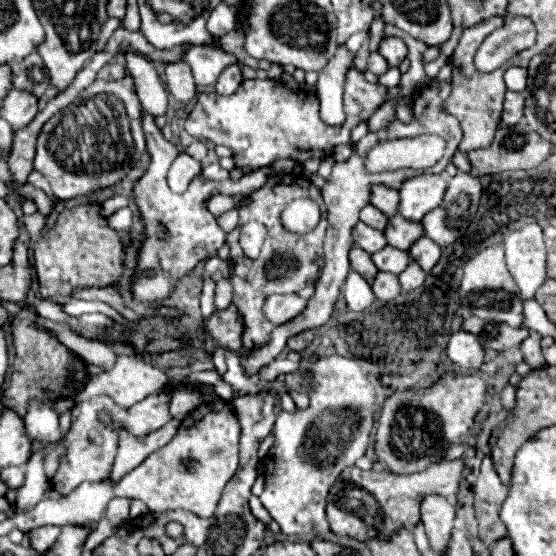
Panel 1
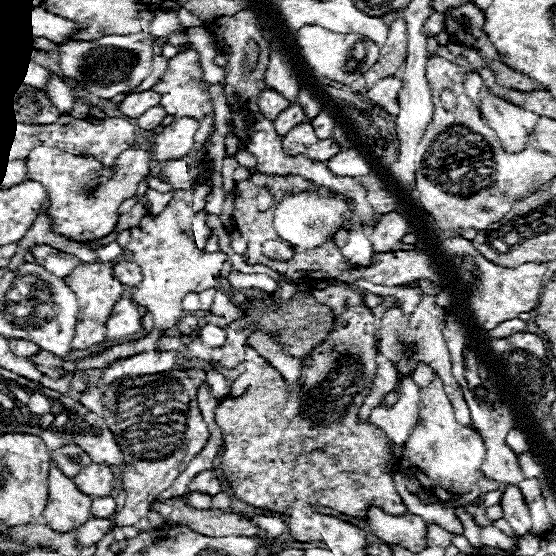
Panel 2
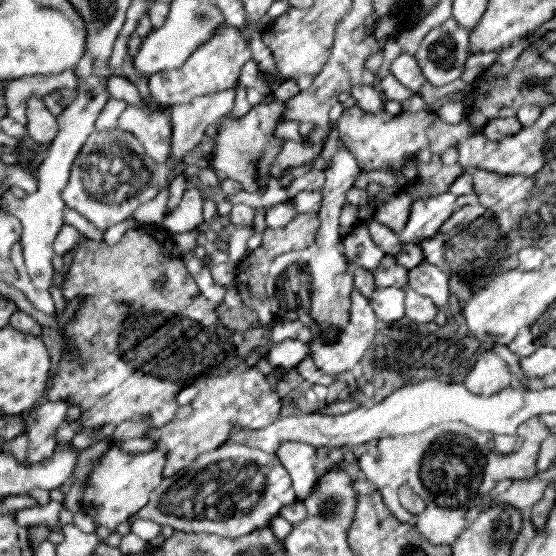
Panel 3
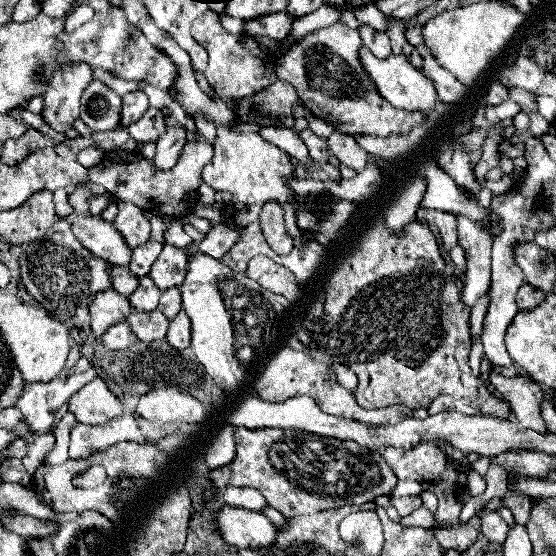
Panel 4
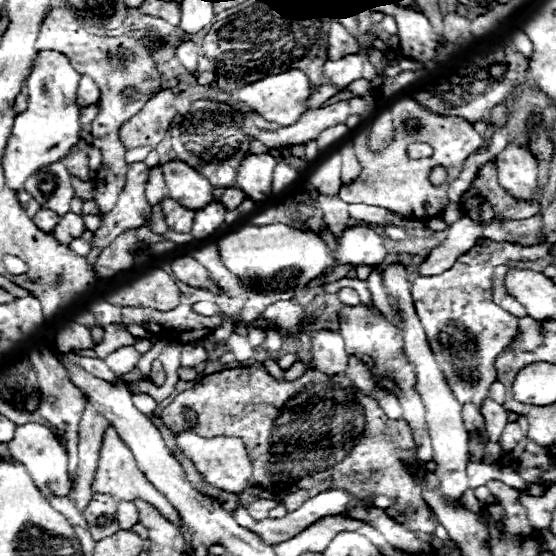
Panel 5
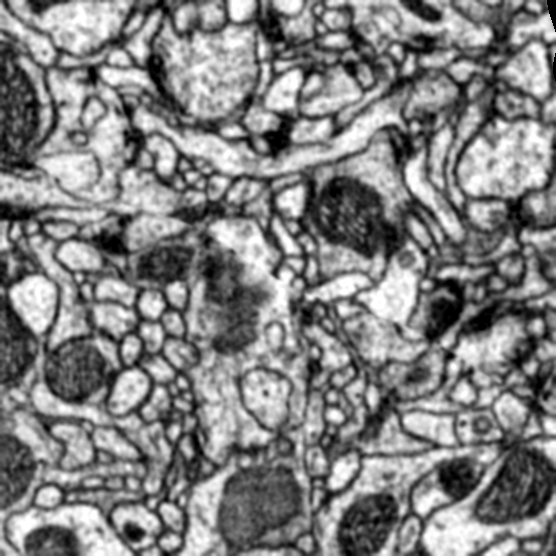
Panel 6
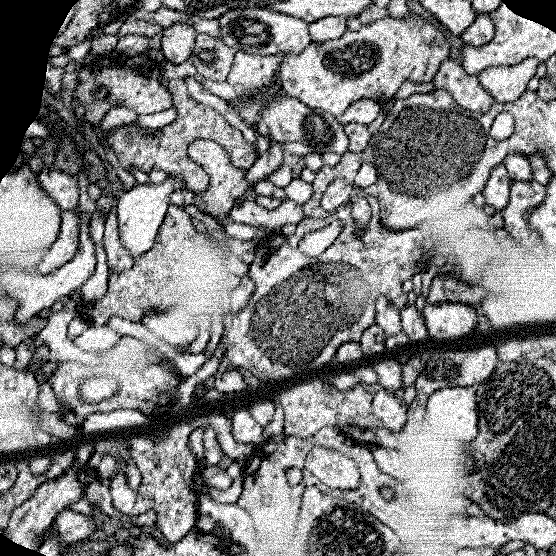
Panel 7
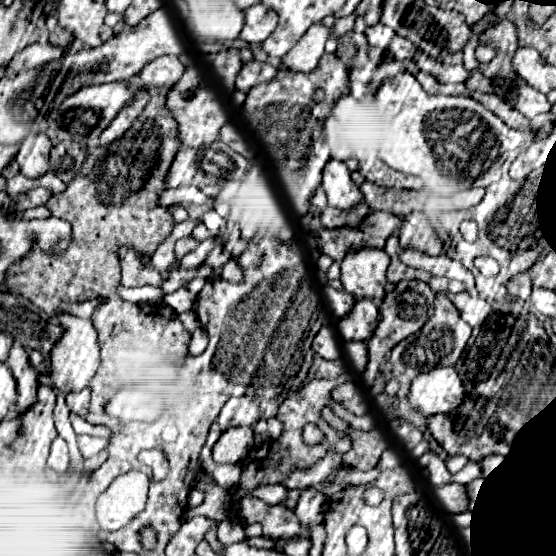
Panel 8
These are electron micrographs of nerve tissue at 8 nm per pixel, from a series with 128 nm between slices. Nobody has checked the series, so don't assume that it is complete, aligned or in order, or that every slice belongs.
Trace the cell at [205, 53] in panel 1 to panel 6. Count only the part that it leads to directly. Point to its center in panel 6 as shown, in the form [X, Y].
[355, 530]

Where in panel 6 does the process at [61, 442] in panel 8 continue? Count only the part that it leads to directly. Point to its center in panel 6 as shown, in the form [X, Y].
[406, 68]

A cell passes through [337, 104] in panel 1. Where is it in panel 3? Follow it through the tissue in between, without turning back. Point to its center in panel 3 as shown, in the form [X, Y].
[310, 291]

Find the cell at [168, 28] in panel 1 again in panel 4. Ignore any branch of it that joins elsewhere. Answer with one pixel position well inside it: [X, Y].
[405, 88]

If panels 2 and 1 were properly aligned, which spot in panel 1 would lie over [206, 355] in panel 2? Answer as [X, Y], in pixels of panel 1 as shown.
[168, 179]

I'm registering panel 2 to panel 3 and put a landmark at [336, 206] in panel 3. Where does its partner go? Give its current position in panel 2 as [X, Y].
[240, 162]

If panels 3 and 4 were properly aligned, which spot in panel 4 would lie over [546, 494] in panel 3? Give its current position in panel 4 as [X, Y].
[41, 532]

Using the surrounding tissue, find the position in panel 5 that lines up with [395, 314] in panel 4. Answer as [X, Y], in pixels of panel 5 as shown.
[309, 435]

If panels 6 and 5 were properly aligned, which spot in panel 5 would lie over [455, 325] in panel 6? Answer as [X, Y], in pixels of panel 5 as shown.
[193, 523]

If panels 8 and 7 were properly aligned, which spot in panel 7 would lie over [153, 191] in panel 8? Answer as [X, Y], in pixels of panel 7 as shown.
[264, 127]

